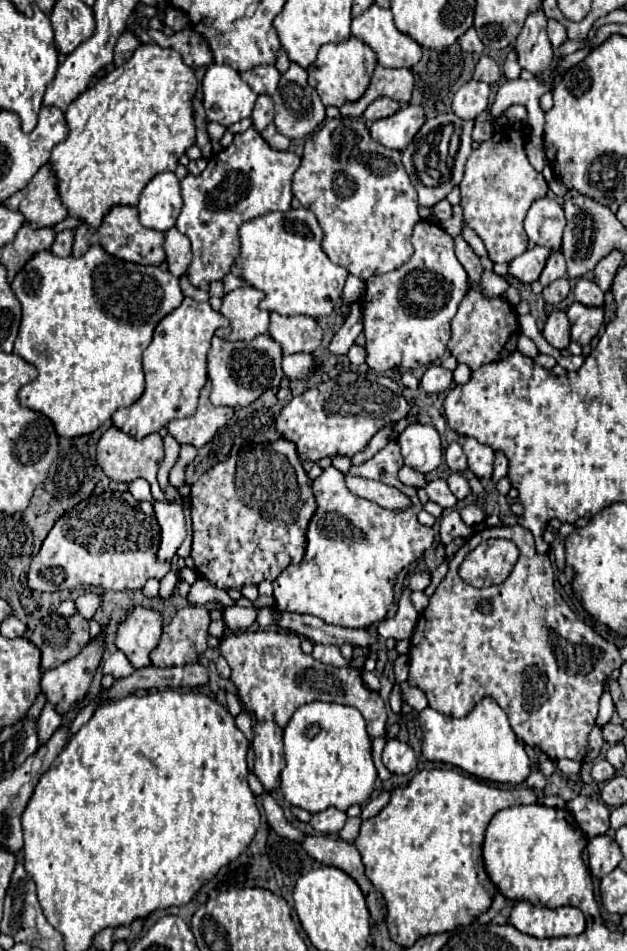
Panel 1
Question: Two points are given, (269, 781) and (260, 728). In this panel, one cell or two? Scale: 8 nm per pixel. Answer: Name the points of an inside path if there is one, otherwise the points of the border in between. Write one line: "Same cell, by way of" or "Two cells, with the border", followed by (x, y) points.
Same cell, by way of (266, 755)

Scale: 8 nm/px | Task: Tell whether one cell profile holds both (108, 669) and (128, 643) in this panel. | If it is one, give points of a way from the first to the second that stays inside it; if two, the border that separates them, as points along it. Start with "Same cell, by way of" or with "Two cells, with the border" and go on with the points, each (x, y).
Two cells, with the border (118, 650), (121, 650), (123, 651), (123, 653), (125, 653), (127, 659), (129, 659), (131, 665), (133, 665), (133, 667), (136, 670)

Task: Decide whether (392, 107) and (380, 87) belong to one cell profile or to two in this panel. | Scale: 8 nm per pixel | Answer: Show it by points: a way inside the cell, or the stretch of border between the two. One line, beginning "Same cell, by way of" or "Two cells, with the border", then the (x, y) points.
Two cells, with the border (361, 117), (367, 110), (367, 107), (379, 97), (389, 97), (389, 99), (397, 101), (402, 106)

